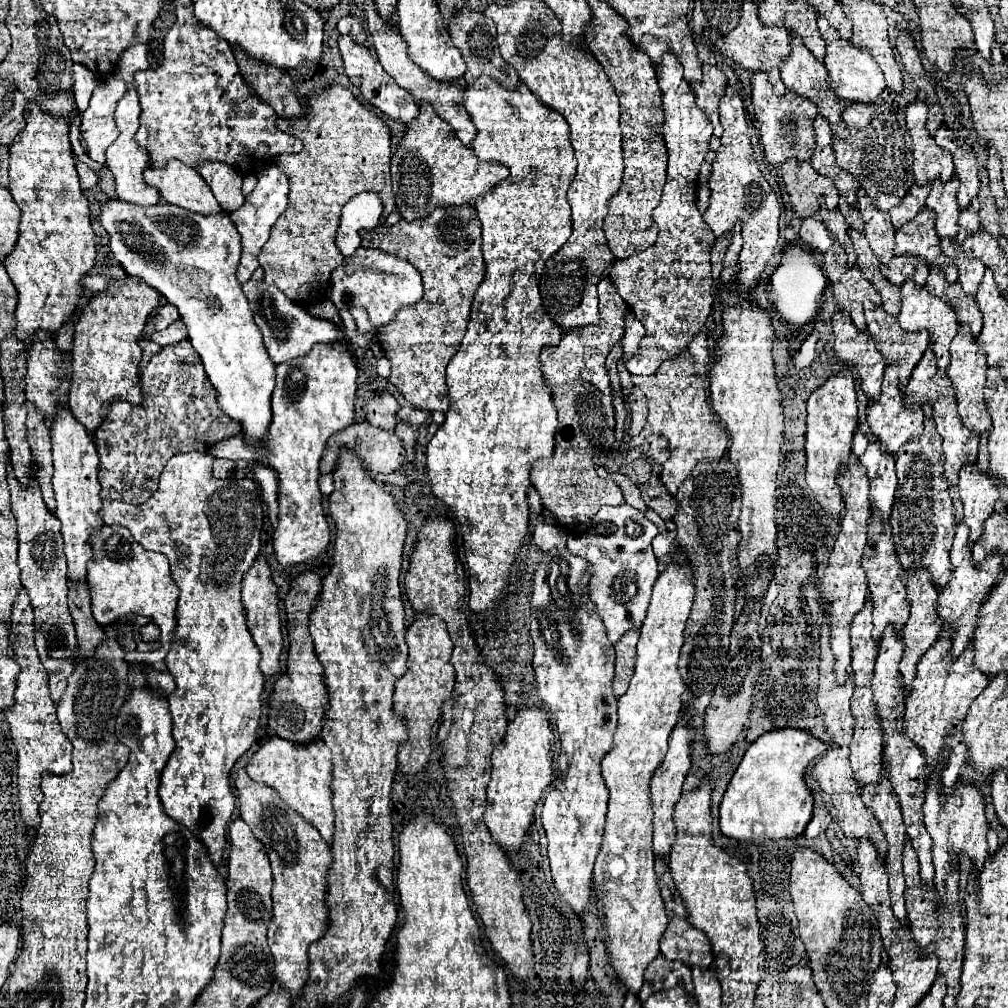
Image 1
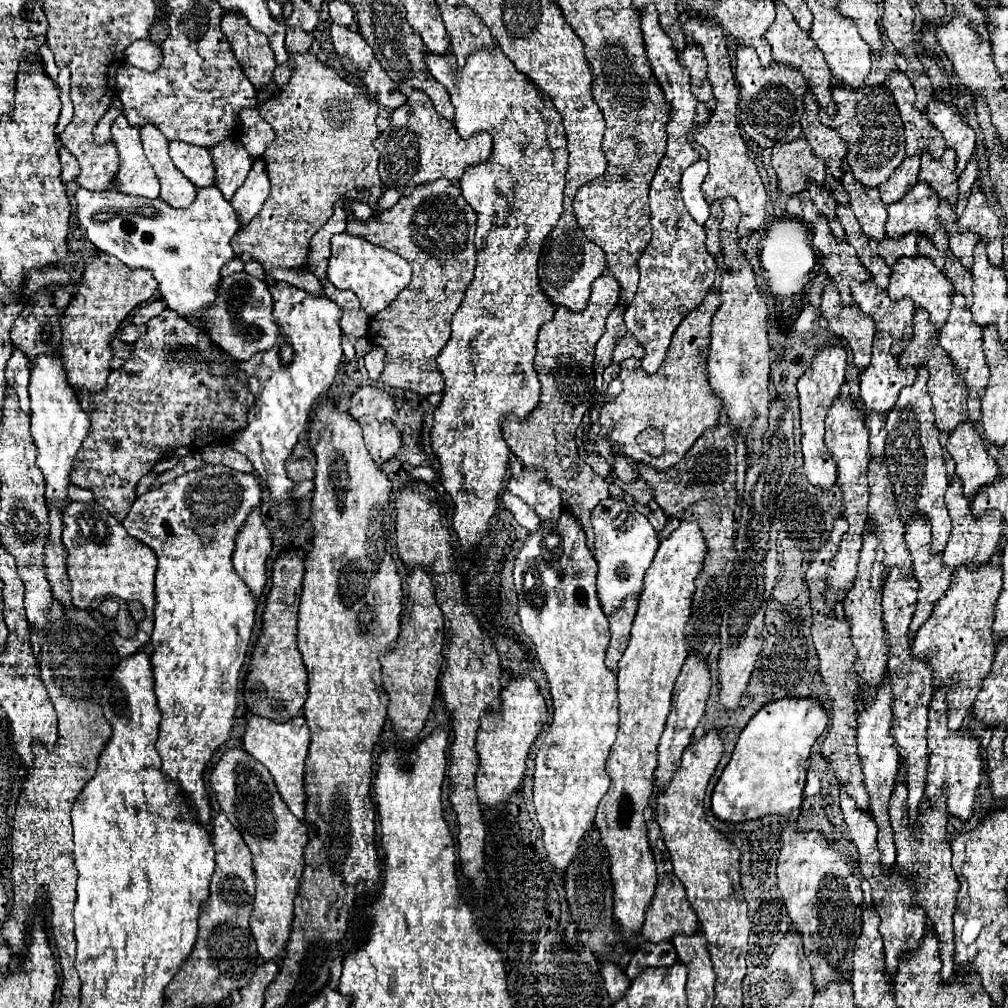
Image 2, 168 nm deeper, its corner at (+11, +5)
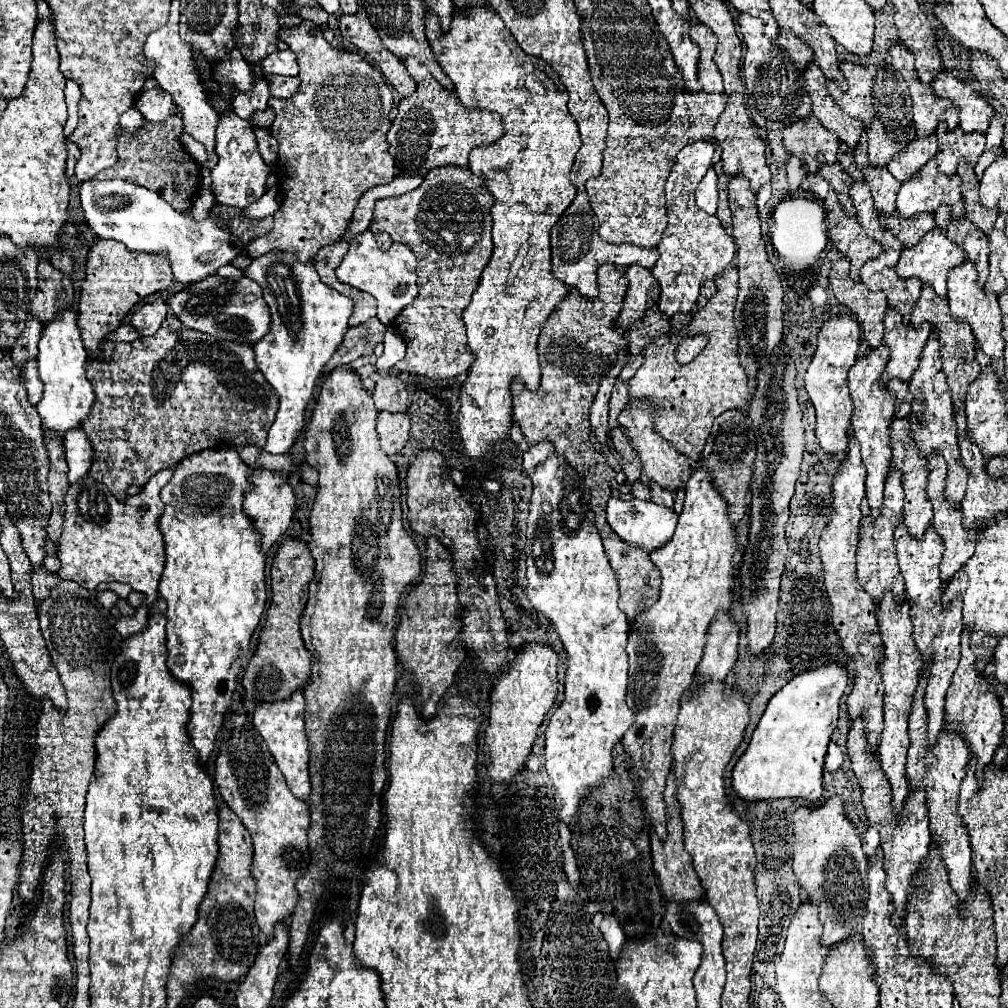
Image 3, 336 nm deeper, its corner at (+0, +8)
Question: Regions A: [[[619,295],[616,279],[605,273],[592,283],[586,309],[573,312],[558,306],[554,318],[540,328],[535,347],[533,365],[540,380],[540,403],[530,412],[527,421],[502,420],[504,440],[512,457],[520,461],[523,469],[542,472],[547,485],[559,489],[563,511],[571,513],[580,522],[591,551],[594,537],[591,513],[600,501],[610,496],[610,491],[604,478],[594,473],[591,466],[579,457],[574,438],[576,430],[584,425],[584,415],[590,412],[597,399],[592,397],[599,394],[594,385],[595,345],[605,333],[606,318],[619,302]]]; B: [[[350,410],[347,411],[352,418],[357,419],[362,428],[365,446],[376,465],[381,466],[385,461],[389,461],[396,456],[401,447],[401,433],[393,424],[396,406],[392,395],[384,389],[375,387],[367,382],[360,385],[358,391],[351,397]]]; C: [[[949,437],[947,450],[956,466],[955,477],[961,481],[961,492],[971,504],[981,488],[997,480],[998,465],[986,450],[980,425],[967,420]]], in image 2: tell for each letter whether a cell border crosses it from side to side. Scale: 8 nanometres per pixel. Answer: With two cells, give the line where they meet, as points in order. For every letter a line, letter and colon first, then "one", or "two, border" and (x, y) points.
A: one
B: two, border (357, 419), (368, 415), (381, 422), (391, 421)
C: one

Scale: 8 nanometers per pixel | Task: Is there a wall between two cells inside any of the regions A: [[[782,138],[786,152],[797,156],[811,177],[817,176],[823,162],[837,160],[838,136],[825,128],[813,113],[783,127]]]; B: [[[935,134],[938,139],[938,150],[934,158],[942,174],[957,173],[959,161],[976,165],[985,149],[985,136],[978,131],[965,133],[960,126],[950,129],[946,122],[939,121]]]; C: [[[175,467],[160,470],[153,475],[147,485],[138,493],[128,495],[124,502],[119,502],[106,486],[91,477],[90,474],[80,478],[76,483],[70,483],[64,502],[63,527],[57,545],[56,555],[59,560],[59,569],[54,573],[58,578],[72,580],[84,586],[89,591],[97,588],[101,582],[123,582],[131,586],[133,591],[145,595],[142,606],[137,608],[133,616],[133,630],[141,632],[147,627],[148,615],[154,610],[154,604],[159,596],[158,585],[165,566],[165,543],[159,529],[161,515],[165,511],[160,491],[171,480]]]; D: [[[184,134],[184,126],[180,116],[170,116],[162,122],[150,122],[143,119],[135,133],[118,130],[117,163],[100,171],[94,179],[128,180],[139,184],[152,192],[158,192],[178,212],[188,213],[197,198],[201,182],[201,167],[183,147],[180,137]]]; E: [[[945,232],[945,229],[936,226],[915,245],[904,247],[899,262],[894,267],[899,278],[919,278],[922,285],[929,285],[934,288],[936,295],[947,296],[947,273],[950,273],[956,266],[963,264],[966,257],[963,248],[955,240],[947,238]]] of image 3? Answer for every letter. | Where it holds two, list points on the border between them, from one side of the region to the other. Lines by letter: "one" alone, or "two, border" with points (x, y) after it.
A: one
B: one
C: one
D: one
E: one

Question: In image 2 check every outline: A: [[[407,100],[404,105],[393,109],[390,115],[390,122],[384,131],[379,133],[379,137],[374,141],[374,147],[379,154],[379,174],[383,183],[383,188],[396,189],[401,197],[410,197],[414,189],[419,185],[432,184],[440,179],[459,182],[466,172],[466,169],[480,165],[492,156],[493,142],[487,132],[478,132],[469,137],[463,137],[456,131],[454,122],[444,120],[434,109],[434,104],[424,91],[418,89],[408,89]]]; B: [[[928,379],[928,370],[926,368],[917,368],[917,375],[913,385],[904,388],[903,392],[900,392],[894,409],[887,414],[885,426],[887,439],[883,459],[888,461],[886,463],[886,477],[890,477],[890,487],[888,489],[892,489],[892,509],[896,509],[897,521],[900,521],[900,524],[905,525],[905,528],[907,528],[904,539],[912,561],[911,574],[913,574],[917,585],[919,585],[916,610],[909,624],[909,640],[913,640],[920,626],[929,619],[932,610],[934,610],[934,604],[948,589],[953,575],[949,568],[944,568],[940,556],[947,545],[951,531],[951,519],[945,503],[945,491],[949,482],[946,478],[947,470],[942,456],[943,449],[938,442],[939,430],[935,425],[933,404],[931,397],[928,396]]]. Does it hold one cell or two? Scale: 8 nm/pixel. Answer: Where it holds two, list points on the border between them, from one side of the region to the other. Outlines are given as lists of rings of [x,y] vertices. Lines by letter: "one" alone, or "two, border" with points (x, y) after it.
A: one
B: two, border (906, 527), (915, 517), (922, 516), (929, 526), (929, 551), (932, 555), (939, 555)

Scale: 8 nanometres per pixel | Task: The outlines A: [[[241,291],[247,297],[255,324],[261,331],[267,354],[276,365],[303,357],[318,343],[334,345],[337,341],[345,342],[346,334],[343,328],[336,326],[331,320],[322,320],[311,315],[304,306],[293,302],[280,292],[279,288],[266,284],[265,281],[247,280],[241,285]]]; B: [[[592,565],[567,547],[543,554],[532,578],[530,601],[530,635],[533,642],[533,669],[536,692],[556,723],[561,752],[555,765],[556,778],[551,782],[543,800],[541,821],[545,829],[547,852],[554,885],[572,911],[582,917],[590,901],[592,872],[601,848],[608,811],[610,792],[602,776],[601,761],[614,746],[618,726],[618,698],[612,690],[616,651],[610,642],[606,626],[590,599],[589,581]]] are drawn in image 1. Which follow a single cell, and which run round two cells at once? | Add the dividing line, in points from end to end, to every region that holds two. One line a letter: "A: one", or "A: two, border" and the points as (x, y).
A: one
B: one

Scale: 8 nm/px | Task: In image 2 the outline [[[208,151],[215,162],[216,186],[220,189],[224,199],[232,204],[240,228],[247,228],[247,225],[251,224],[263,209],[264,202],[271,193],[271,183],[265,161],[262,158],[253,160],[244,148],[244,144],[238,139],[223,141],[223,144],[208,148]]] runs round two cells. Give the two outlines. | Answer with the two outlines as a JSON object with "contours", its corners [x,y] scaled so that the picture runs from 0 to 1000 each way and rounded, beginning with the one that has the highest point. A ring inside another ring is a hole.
{"contours":[[[[225,139],[221,143],[206,147],[214,166],[214,185],[226,200],[236,187],[242,183],[251,157],[246,154],[238,139]]],[[[260,157],[253,158],[242,183],[236,187],[227,199],[231,210],[235,212],[238,226],[245,226],[245,223],[253,218],[268,191],[269,182],[264,162]]]]}

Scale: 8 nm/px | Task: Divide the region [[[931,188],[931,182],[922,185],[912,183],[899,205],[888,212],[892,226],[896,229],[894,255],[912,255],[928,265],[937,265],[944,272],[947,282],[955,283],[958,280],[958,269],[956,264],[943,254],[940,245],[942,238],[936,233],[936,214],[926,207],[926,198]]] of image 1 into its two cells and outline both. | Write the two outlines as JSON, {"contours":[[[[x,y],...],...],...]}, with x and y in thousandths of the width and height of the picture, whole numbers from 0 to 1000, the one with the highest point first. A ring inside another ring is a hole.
{"contours":[[[[924,181],[915,184],[905,182],[892,203],[881,210],[881,215],[889,228],[892,228],[896,222],[903,220],[906,215],[911,214],[916,205],[919,205],[919,196],[924,187]]],[[[916,205],[911,214],[889,228],[887,253],[905,253],[921,263],[930,263],[937,270],[939,280],[950,278],[950,267],[936,252],[934,237],[929,231],[929,212]]]]}

